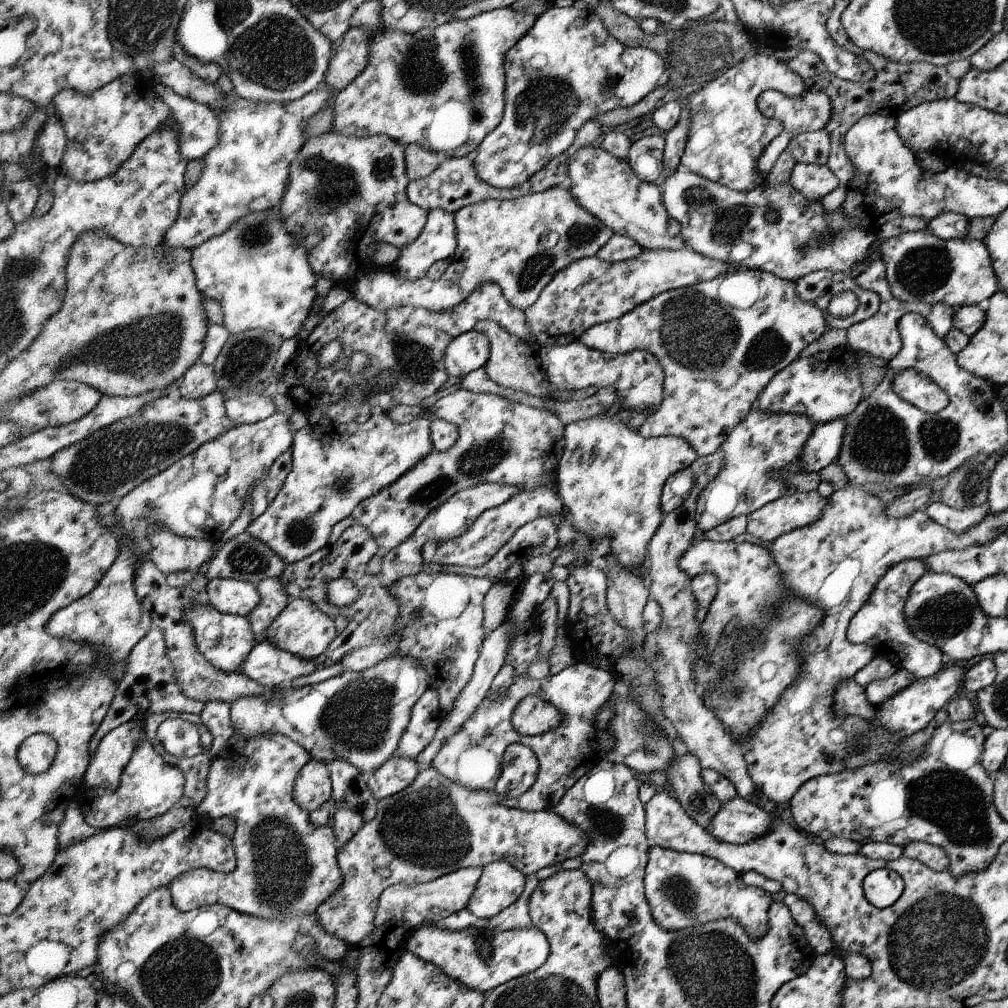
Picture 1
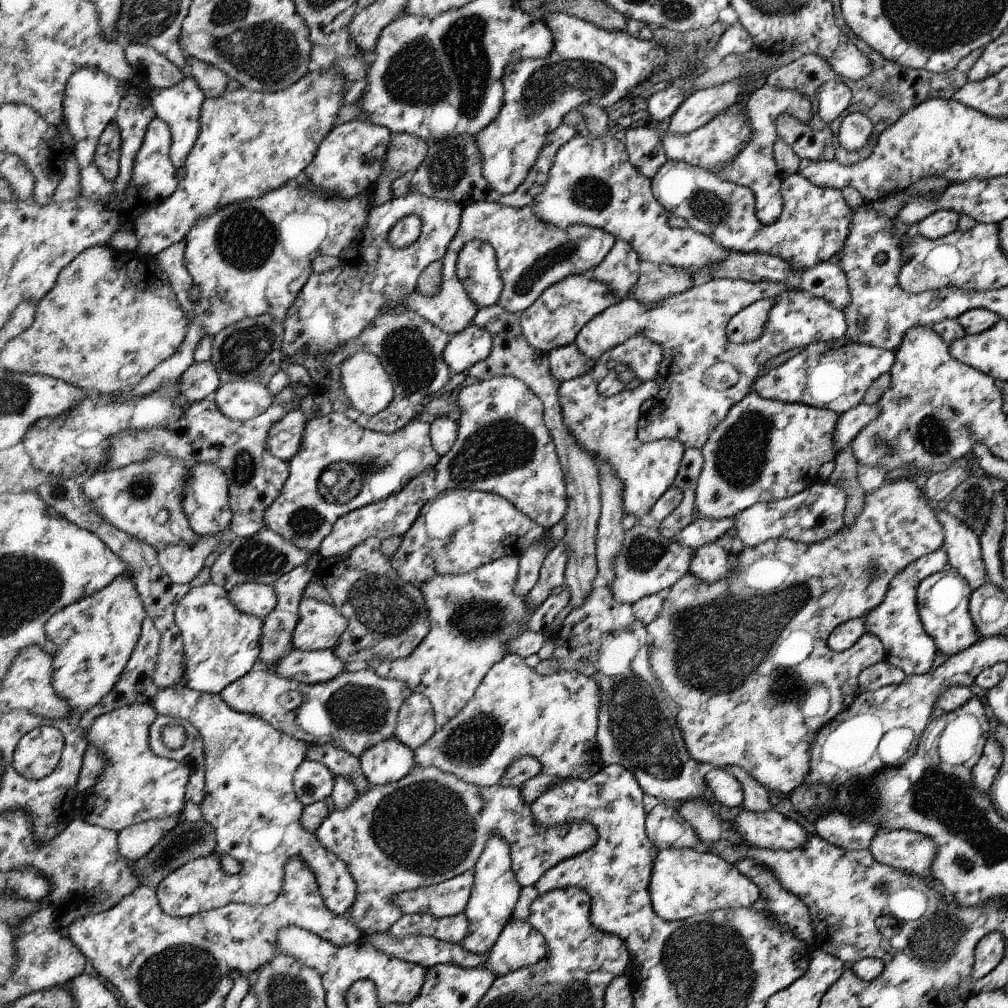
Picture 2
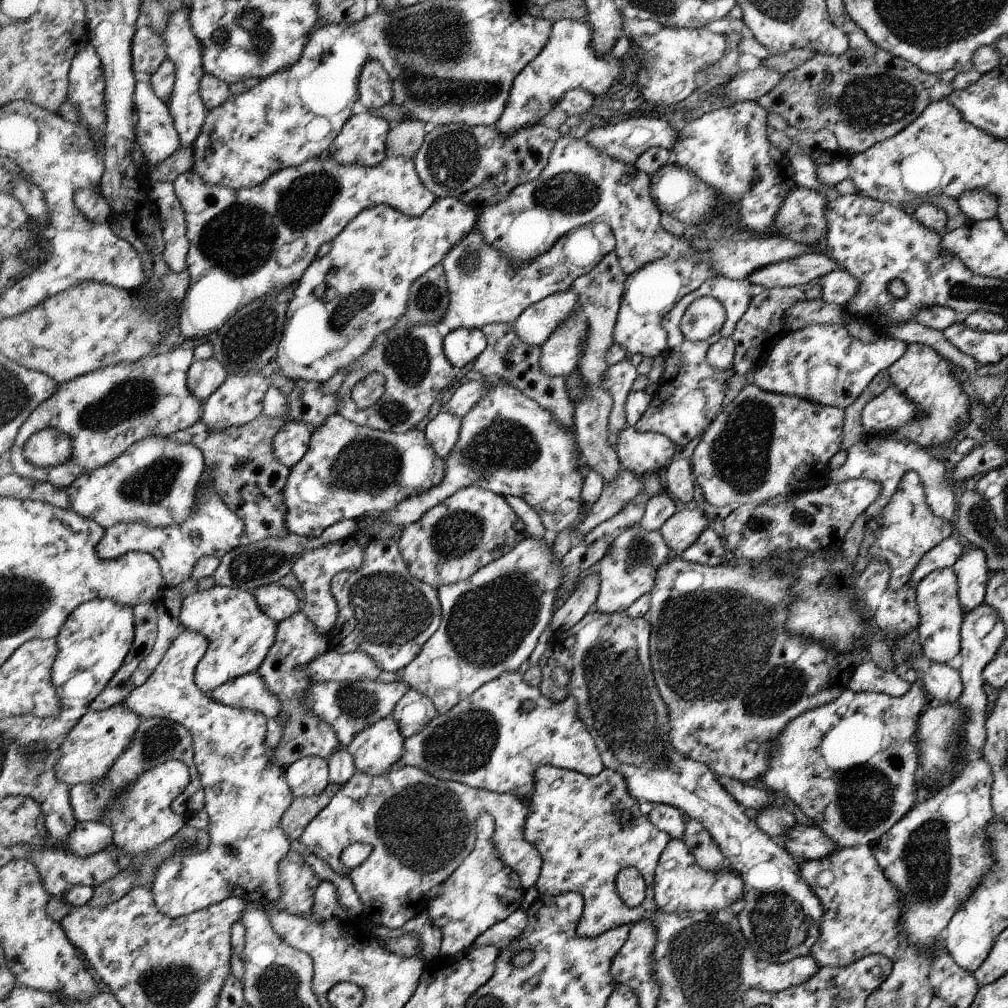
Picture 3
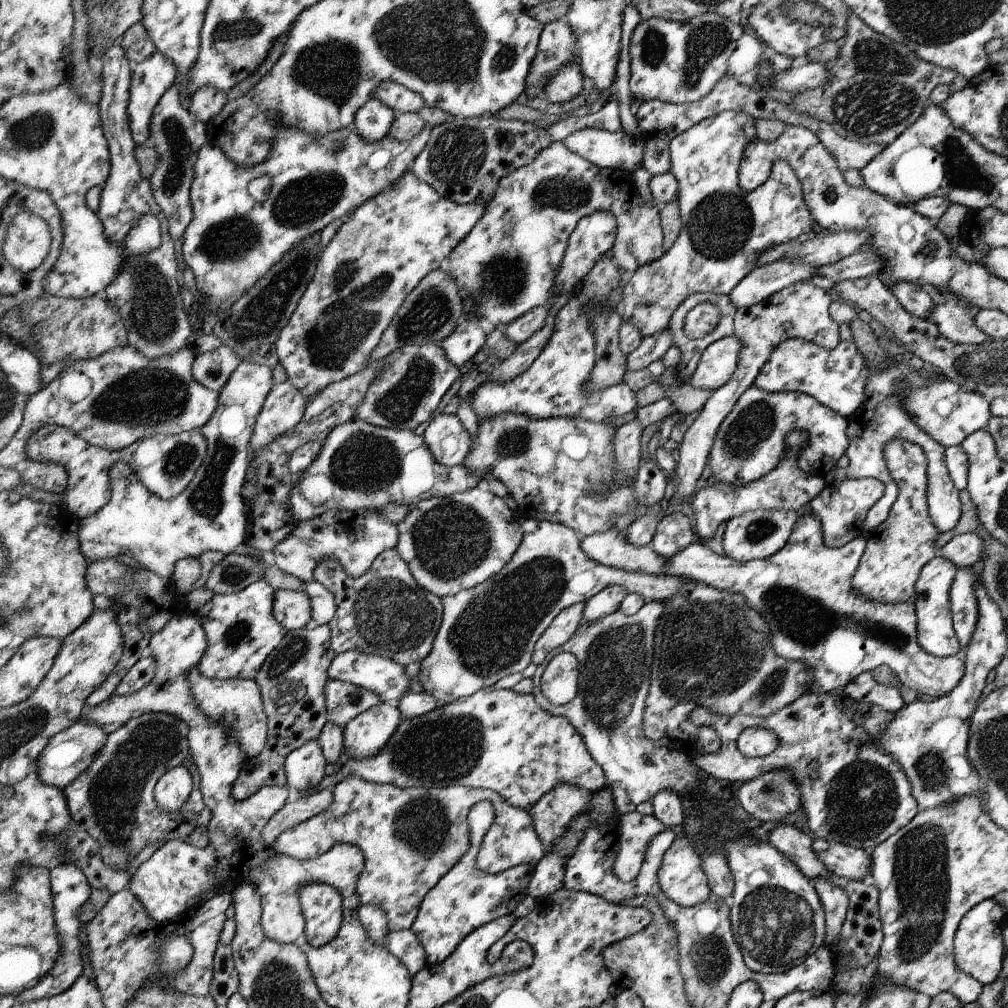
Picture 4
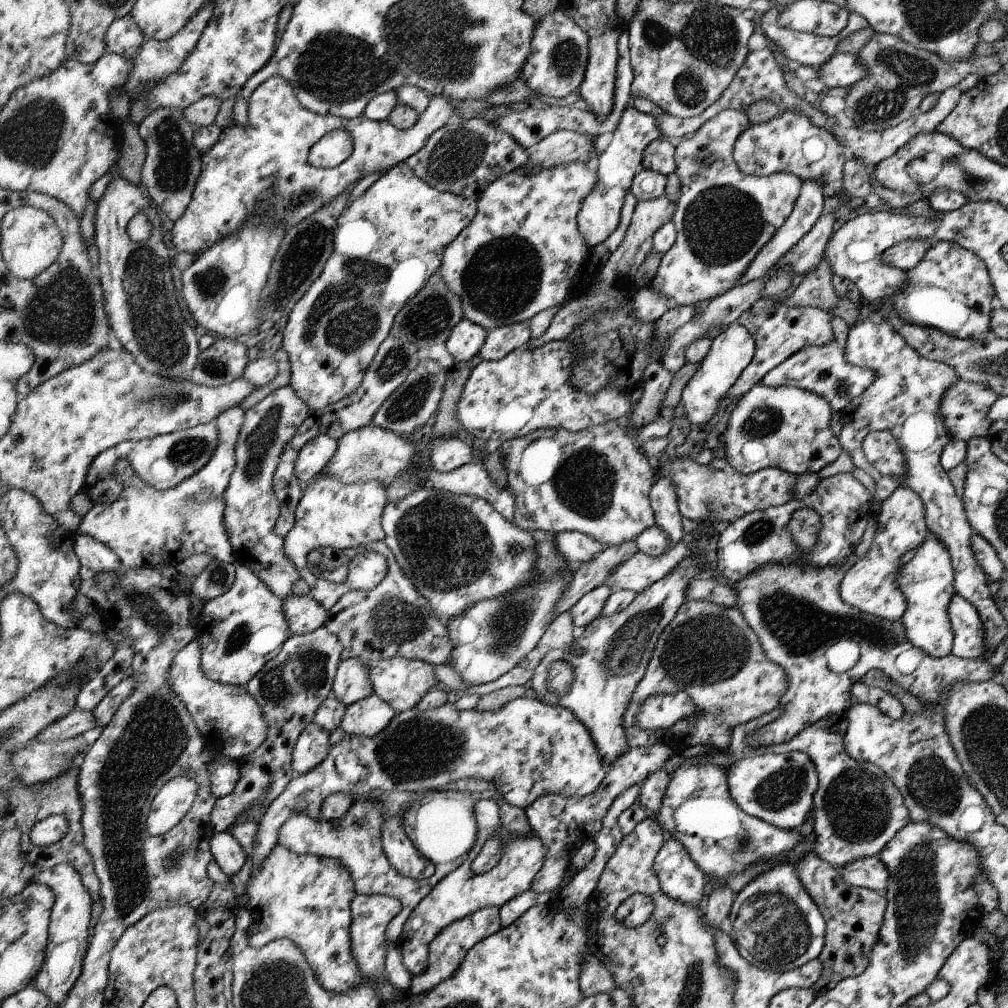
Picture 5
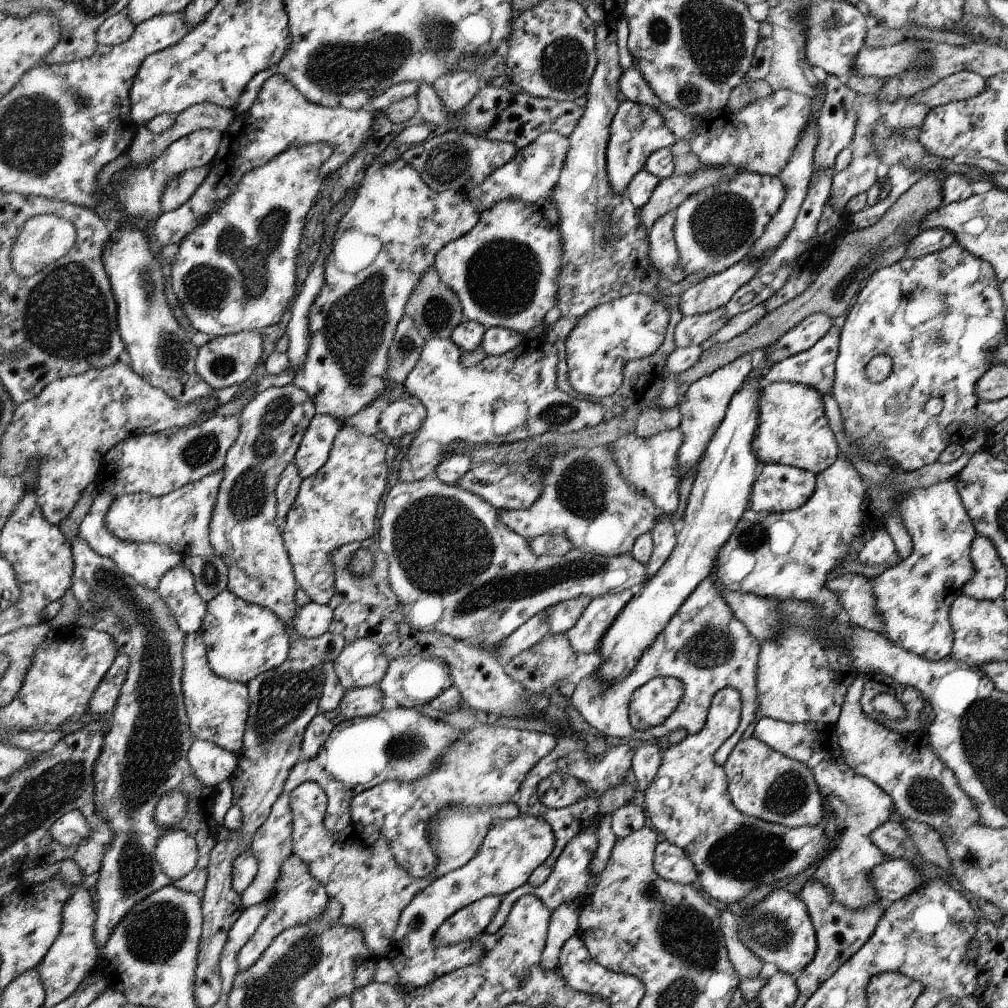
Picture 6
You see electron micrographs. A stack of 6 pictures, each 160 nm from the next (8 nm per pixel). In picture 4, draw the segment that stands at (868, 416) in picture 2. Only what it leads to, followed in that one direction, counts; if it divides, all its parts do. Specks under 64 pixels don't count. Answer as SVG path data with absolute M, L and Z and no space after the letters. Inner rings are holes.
M950 379L930 383L927 387L902 387L899 396L902 401L906 401L906 408L915 423L944 448L960 445L973 432L986 428L993 416L992 404L983 395L966 390Z

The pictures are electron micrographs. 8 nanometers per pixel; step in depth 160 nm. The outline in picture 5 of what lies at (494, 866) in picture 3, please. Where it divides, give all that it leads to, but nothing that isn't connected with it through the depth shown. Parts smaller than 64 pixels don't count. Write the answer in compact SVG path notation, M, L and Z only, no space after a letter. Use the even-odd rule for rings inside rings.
M480 799L474 813L478 826L478 838L475 846L468 853L466 860L456 870L447 874L431 891L415 906L410 918L405 922L402 934L396 945L400 947L403 963L407 971L422 975L430 965L430 946L435 936L448 925L462 920L484 907L503 907L509 900L531 888L535 876L542 870L546 858L546 845L533 830L526 837L511 837L503 845L500 862L488 872L476 873L471 867L476 855L482 850L488 839L503 836L503 824L500 806L492 799Z

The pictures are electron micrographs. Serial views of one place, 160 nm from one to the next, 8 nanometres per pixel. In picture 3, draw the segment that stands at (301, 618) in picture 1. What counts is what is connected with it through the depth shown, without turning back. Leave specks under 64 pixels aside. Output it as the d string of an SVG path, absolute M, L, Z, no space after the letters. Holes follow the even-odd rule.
M351 536L323 546L321 549L304 551L299 559L296 559L293 573L306 593L305 600L302 602L302 610L324 636L330 635L330 632L338 625L339 618L338 602L331 592L331 580L340 571L350 572L362 568L364 562L366 562L366 545L358 545Z

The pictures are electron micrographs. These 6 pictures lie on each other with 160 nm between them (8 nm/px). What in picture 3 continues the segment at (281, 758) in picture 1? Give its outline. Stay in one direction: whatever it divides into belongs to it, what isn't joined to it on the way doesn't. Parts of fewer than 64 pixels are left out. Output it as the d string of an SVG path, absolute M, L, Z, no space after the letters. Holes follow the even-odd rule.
M185 626L182 628L183 633L174 641L172 648L166 653L162 664L156 669L156 672L152 675L152 678L146 682L145 685L138 687L127 699L124 706L130 707L133 711L136 711L138 715L143 716L144 719L155 719L160 717L163 719L172 719L173 721L184 724L185 727L188 727L191 731L196 734L195 737L195 747L197 748L196 762L199 768L199 771L202 773L202 780L204 786L207 790L207 805L206 810L209 816L209 824L207 829L209 830L210 844L208 845L208 850L201 855L192 855L191 857L174 857L173 859L167 860L161 867L160 870L157 870L157 876L155 877L155 883L153 884L153 892L155 894L155 899L157 902L157 908L162 911L164 914L171 916L173 919L178 919L180 917L191 915L196 911L201 911L202 909L211 907L212 905L218 904L223 900L226 900L230 897L245 897L247 901L252 903L262 904L271 903L273 900L279 899L282 896L282 888L280 888L280 866L282 860L286 858L287 852L296 847L300 852L302 852L305 861L309 864L309 867L315 869L315 873L319 876L319 879L322 881L331 882L336 887L338 902L342 904L344 910L349 914L350 917L358 917L360 914L363 914L363 901L359 896L359 893L355 891L355 885L350 880L350 877L344 877L340 873L337 873L335 869L331 867L325 860L316 856L308 847L303 847L300 842L295 842L292 840L288 833L285 833L285 830L281 827L281 816L291 807L291 804L295 800L295 795L292 792L290 782L287 780L285 775L285 770L283 766L275 765L271 757L274 754L274 749L270 748L267 745L267 734L271 731L267 716L264 713L251 711L250 709L231 707L225 704L215 701L212 697L209 696L209 693L203 692L203 689L200 688L200 685L196 682L197 668L200 666L202 660L206 656L209 647L209 640L207 636L204 636L204 633L197 633L194 631L188 631Z

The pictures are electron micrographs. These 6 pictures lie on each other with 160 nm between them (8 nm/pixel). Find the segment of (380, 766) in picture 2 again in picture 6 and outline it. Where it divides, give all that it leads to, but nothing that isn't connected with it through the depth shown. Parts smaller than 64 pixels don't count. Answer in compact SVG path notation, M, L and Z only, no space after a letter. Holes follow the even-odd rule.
M377 685L346 690L340 703L340 712L344 719L369 717L383 710L383 692Z

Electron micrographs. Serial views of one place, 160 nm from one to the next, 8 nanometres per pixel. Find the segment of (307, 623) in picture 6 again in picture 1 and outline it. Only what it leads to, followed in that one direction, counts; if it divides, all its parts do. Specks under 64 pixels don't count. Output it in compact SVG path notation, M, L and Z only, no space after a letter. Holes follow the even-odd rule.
M237 579L210 580L206 594L206 602L223 614L248 617L258 602L262 602L256 585Z

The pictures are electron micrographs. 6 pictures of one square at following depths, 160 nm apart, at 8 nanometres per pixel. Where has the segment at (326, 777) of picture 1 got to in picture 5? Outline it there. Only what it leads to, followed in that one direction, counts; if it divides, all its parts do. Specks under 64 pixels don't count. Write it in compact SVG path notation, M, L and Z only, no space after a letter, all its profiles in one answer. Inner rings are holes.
M312 722L295 744L292 768L296 776L306 774L322 763L330 746L330 733Z

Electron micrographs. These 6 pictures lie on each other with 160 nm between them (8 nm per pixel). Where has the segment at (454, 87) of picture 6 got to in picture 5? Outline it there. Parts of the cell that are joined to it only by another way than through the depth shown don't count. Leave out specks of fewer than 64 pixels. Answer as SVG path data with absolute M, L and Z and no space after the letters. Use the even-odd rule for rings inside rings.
M281 76L265 80L250 98L250 114L248 115L248 128L242 130L241 125L224 128L220 140L212 150L203 156L203 173L200 177L194 200L187 213L175 223L170 234L174 236L174 244L178 252L188 251L196 256L205 253L209 248L215 247L224 237L244 228L251 218L261 210L261 201L271 199L273 205L269 208L271 216L280 218L288 228L296 226L310 214L319 212L342 195L342 192L372 172L389 171L397 164L422 150L428 139L436 130L442 128L454 118L454 106L458 103L449 101L445 96L433 96L430 106L426 108L414 127L401 131L395 125L386 121L371 121L363 114L353 119L341 119L332 115L322 116L310 112L300 103L292 84ZM336 129L347 130L353 138L354 150L342 164L331 169L313 167L307 160L311 147L314 147L324 135Z

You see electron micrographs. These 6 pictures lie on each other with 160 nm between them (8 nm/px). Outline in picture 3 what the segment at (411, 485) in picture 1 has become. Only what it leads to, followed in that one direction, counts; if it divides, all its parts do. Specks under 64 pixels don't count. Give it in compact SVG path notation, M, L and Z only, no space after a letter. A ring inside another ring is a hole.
M497 378L496 382L485 395L482 395L472 410L461 417L462 431L459 442L451 454L445 458L446 476L442 482L435 484L428 492L409 496L391 510L366 514L363 518L356 520L358 526L353 530L351 538L355 539L358 545L368 546L374 539L370 533L371 519L380 518L384 524L405 527L420 520L427 510L440 505L458 489L474 485L505 497L514 496L524 499L539 514L543 527L551 536L555 536L568 527L577 530L579 524L583 523L587 513L583 512L581 492L586 469L582 469L579 465L580 452L574 429L562 428L548 409L544 409L509 381Z

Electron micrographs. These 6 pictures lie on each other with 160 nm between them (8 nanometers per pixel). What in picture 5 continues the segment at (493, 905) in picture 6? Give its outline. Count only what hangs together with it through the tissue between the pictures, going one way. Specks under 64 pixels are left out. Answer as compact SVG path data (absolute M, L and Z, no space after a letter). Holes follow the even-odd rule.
M484 907L471 915L465 916L462 920L448 925L440 931L435 939L432 940L430 946L430 965L427 971L422 975L416 975L411 980L408 990L413 995L423 995L433 988L439 986L445 980L451 979L456 971L463 966L463 960L468 951L479 943L481 940L487 939L489 936L495 935L503 926L499 915L498 907Z

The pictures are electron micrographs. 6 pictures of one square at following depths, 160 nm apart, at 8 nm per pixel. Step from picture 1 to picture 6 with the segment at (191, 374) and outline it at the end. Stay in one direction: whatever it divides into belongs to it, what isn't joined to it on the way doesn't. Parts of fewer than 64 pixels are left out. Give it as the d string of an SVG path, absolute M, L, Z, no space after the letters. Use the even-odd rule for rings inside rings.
M242 331L235 335L224 335L210 338L208 344L199 350L197 363L198 372L208 381L214 389L223 389L232 385L242 385L252 374L262 356L261 332Z

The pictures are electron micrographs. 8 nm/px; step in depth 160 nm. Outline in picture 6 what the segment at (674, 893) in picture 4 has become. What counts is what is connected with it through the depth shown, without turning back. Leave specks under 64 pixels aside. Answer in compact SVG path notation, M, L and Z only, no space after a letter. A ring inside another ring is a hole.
M664 841L655 848L655 871L664 880L673 883L692 884L699 878L691 857L671 842Z

